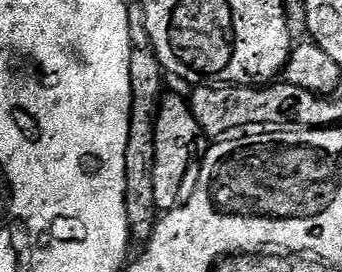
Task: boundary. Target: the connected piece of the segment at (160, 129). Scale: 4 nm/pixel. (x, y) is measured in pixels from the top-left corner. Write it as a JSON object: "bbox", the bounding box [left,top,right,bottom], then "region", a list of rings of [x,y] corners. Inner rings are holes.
{"bbox":[155,93,203,211],"region":[[[166,93],[155,120],[155,204],[158,211],[176,210],[182,201],[189,165],[192,164],[193,157],[195,162],[203,150],[201,140],[203,141],[203,133],[199,121],[193,115],[190,99]]]}

